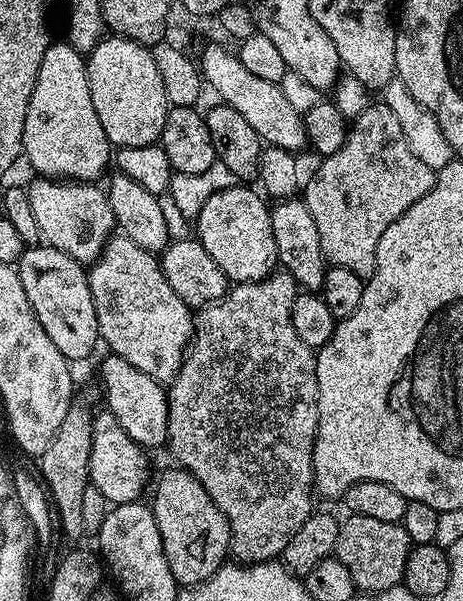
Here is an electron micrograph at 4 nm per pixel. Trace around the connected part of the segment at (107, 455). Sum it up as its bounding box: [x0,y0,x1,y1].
[90,409,150,505]

